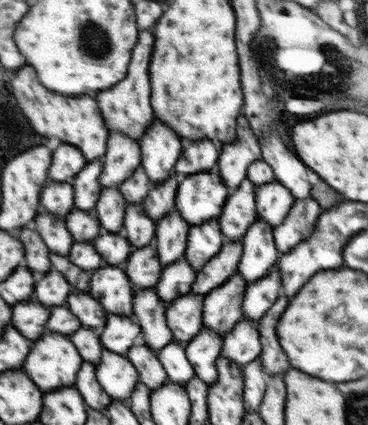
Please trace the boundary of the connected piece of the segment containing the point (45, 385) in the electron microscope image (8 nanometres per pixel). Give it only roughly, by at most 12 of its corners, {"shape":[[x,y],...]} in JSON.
{"shape":[[47,331],[23,369],[45,393],[75,387],[86,363],[69,334]]}

